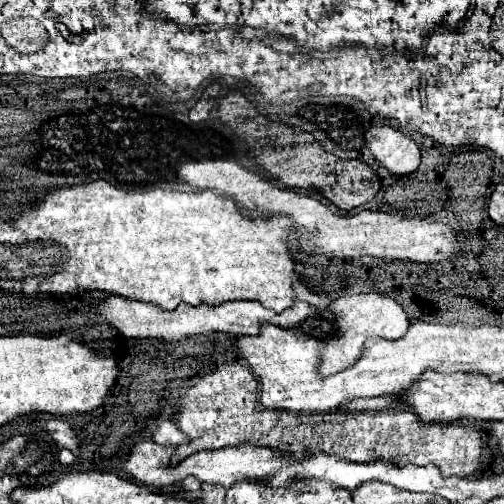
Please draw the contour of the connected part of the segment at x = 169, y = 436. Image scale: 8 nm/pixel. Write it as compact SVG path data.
M158 419L158 427L152 431L152 439L158 445L180 445L188 439L182 439L182 431L170 419Z

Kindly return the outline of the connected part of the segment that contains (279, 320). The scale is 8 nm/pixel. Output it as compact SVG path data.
M108 297L104 301L102 317L106 323L112 323L124 337L136 337L136 339L160 337L160 339L172 341L172 339L184 339L190 335L208 335L212 331L224 331L224 333L232 333L232 335L258 335L260 323L272 323L282 329L292 329L316 313L318 313L318 309L304 301L294 301L294 305L282 313L264 309L258 301L226 301L226 303L218 303L218 305L180 303L174 311L162 311L162 307L158 307L154 303L126 301L122 297Z

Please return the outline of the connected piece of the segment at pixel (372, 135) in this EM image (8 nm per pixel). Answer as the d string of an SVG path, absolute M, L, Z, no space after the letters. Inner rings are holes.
M372 125L366 131L366 145L372 155L394 175L406 175L418 169L420 149L408 135L390 125Z

